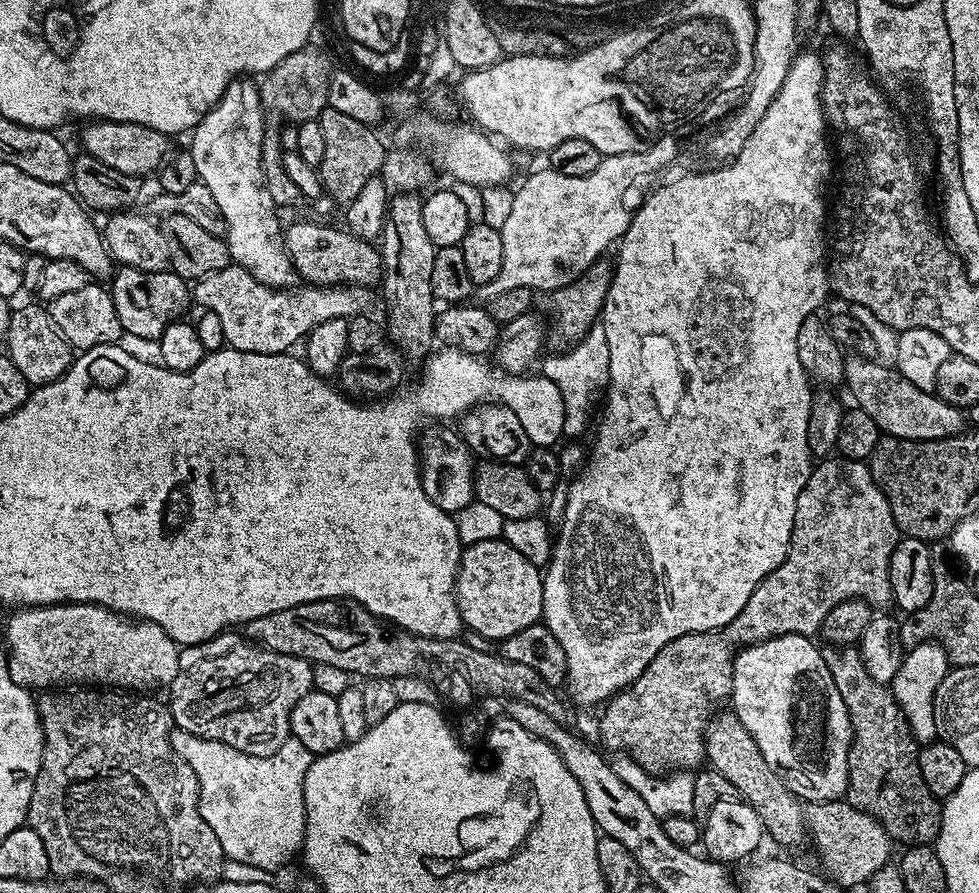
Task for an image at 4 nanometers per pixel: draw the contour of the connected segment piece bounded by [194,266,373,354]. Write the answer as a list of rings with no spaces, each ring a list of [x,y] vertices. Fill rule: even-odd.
[[[229,266],[218,270],[209,276],[195,281],[194,300],[201,304],[208,312],[216,315],[220,323],[220,332],[224,335],[223,343],[229,348],[237,348],[243,352],[254,354],[278,354],[288,352],[291,344],[299,345],[308,335],[308,331],[318,322],[326,322],[326,318],[342,318],[348,320],[351,317],[359,316],[369,311],[372,304],[373,293],[366,288],[355,286],[337,286],[326,288],[323,286],[296,286],[291,290],[282,288],[271,288],[254,278],[245,268]]]

